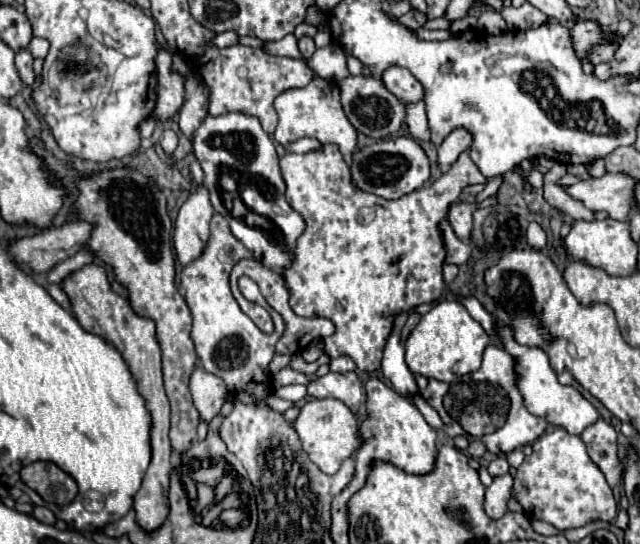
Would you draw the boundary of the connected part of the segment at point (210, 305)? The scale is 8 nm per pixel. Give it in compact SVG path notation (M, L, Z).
M213 214L211 236L203 254L191 264L187 264L181 272L181 286L185 288L185 300L193 314L191 340L195 344L195 350L203 368L211 374L221 376L229 392L247 392L253 396L267 396L269 384L255 382L253 374L259 374L259 372L263 374L263 370L269 366L271 358L275 356L275 344L285 332L285 322L273 310L275 332L265 334L251 322L247 314L241 312L239 304L235 302L229 290L229 272L241 258L251 258L251 252L231 234L227 220L221 214Z

